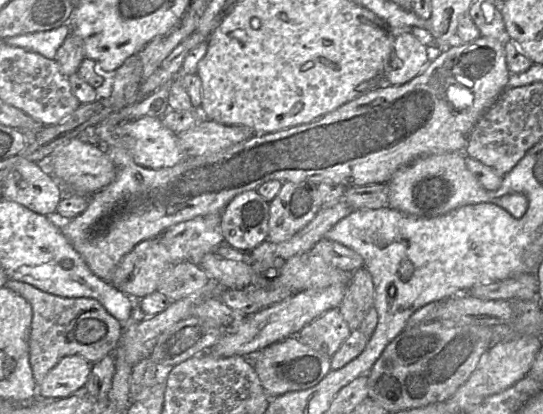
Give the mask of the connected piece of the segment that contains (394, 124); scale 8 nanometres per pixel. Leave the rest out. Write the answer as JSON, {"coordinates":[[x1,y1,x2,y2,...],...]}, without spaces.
{"coordinates":[[507,35,503,39,479,37,469,43,453,45,452,47,446,48,444,51,438,51,436,49,433,58,430,59,430,62,427,64,424,70,412,80,403,85,393,86,390,84,383,84,380,87,373,89,363,94,362,96,341,105,337,109,310,123,297,125,273,133,254,134,249,139,234,144,220,152,201,157,184,158,182,161,172,167,161,169,145,168,136,164,130,153,122,147,113,146,103,148,116,168,116,176,114,180,108,186,90,195,88,198,88,206,85,211,61,227,61,231,73,246,73,248,84,259,90,270,99,278,108,283,111,283,111,278,114,274,114,271,122,258,128,254,138,243,144,240,157,238,170,227,183,221,188,221,198,216,221,214,224,208,234,197,246,191,256,190,260,185,267,181,278,180,282,184,285,182,311,182,314,184,319,184,321,182,331,182,335,184,341,184,346,188,360,187,378,183,387,183,397,170,423,156,450,152,463,152,474,126,477,124,483,114,497,101,500,94,504,92,505,88,507,87,510,73,507,67,504,50,504,42,506,39,509,39,507,38]]}

